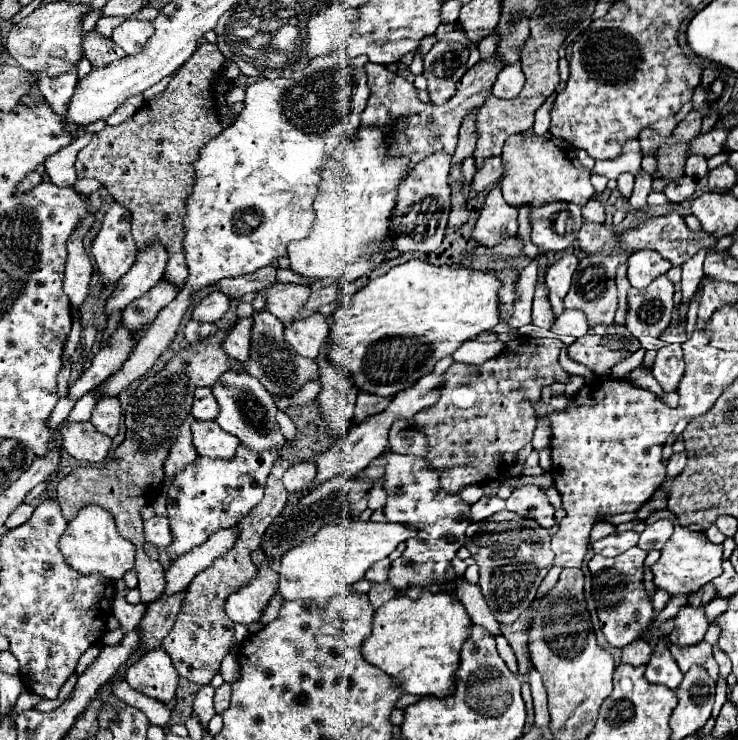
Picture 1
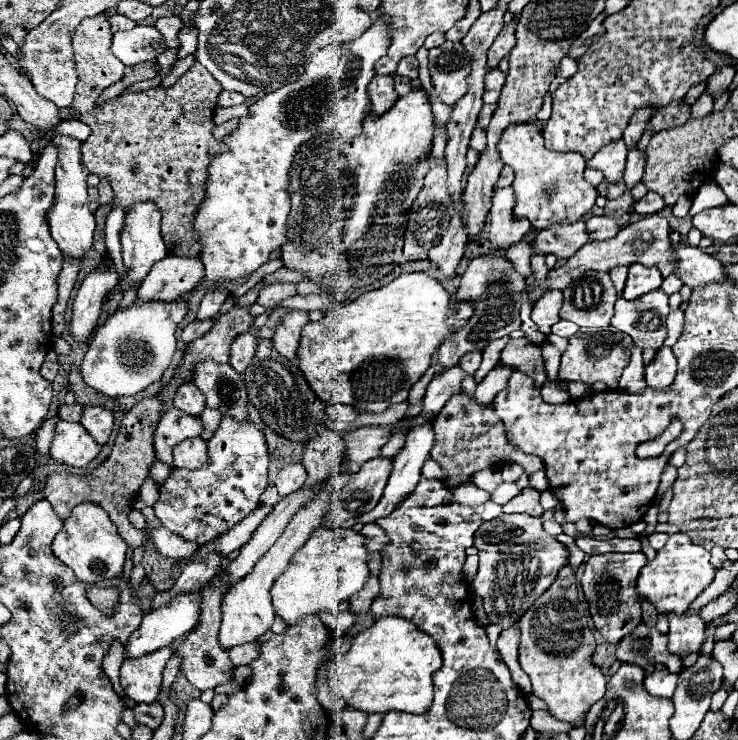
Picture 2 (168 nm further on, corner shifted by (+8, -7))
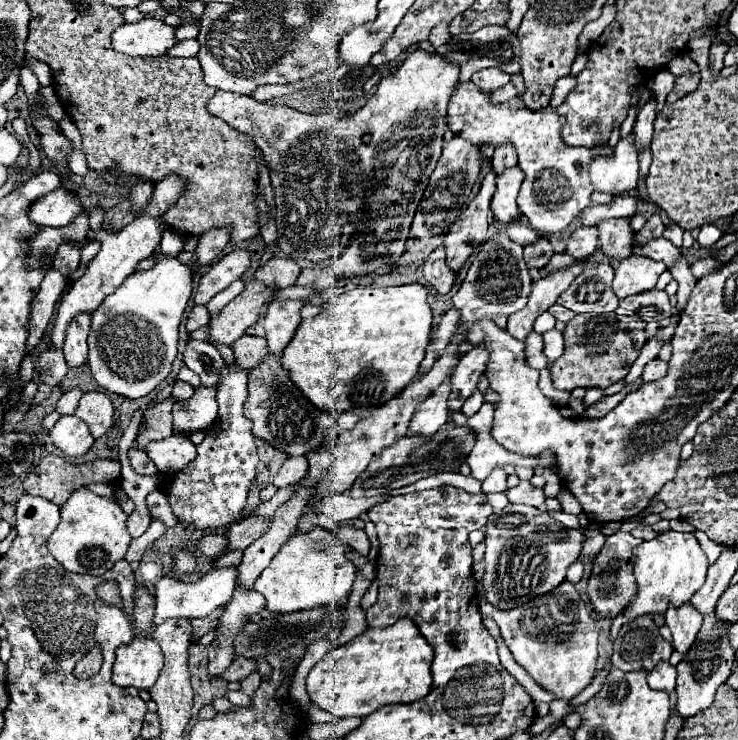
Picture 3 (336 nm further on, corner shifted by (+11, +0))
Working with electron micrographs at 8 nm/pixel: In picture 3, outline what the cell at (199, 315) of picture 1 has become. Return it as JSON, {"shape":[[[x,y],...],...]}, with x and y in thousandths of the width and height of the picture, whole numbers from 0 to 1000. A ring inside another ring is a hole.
{"shape":[[[318,338],[299,349],[294,357],[286,359],[280,370],[275,370],[264,397],[264,411],[280,411],[294,395],[305,392],[313,381],[324,378],[329,368],[337,362],[337,357],[337,341],[332,338]]]}

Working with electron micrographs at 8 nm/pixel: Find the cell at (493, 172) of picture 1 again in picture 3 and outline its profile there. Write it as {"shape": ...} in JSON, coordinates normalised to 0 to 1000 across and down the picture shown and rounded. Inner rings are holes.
{"shape":[[[684,197],[684,200],[673,200],[671,208],[668,208],[668,216],[665,216],[665,224],[673,235],[684,232],[687,227],[695,227],[701,222],[701,208],[695,205],[695,200]]]}

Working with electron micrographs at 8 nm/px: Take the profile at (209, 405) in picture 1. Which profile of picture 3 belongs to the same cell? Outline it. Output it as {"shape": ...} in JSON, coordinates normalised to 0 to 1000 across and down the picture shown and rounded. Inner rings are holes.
{"shape":[[[245,514],[237,516],[234,530],[232,530],[234,541],[256,541],[262,532],[264,532],[264,524],[259,519],[253,519],[253,516],[245,516]]]}

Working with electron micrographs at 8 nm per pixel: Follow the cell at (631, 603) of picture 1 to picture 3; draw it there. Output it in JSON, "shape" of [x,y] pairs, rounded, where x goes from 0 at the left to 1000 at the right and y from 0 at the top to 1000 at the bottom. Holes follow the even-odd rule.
{"shape":[[[833,719],[822,724],[814,746],[804,757],[804,770],[795,786],[795,803],[806,824],[812,824],[820,838],[831,838],[825,827],[839,827],[850,822],[850,816],[860,808],[860,778],[858,778],[858,743],[869,735],[871,730],[858,727],[852,719]]]}

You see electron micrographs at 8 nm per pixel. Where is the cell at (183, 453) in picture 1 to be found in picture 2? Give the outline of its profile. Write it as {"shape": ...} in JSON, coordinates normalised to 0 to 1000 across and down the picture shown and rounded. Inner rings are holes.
{"shape":[[[230,553],[214,572],[209,582],[209,609],[211,618],[233,628],[233,604],[257,593],[271,591],[276,574],[268,561],[249,561],[244,553]]]}

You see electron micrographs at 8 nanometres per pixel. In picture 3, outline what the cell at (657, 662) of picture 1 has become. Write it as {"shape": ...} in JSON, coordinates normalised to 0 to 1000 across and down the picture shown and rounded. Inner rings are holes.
{"shape":[[[893,895],[879,911],[877,911],[877,922],[885,932],[901,932],[901,935],[912,935],[915,932],[915,903],[907,895]]]}

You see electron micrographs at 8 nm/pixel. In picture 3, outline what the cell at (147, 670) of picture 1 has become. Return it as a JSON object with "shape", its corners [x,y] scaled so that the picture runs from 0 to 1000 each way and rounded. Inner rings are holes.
{"shape":[[[202,859],[183,862],[178,870],[159,876],[153,897],[153,924],[202,932],[218,905],[221,881]]]}

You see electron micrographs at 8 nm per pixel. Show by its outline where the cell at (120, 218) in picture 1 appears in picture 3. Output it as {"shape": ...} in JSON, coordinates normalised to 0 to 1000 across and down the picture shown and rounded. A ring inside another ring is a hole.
{"shape":[[[110,422],[102,427],[102,432],[88,446],[88,486],[91,492],[110,495],[118,489],[118,454],[123,446],[123,422]]]}

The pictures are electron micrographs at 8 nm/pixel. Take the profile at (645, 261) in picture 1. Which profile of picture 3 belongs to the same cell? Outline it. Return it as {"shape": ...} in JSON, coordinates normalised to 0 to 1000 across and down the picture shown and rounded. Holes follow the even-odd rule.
{"shape":[[[855,343],[833,365],[831,395],[839,403],[850,403],[850,400],[882,392],[888,389],[890,376],[898,365],[901,365],[901,357],[866,343]]]}

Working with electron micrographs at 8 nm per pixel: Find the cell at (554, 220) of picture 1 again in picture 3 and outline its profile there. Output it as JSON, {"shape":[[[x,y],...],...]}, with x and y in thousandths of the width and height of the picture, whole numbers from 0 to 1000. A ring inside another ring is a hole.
{"shape":[[[785,305],[768,324],[768,343],[776,349],[793,349],[809,338],[809,308]]]}

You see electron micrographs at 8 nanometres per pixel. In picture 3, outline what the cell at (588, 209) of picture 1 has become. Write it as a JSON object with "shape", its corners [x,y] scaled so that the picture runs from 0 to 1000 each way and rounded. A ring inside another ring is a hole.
{"shape":[[[828,295],[814,297],[809,303],[812,311],[812,335],[820,346],[841,354],[850,346],[855,346],[855,330],[858,330],[858,311],[850,300],[850,295]]]}

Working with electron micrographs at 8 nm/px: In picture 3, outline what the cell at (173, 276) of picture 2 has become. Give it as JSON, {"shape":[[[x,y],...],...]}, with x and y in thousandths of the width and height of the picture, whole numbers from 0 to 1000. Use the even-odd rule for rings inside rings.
{"shape":[[[289,308],[278,314],[278,319],[270,322],[270,330],[262,341],[264,362],[280,359],[305,335],[308,327],[310,327],[310,314],[305,314],[305,308]]]}

